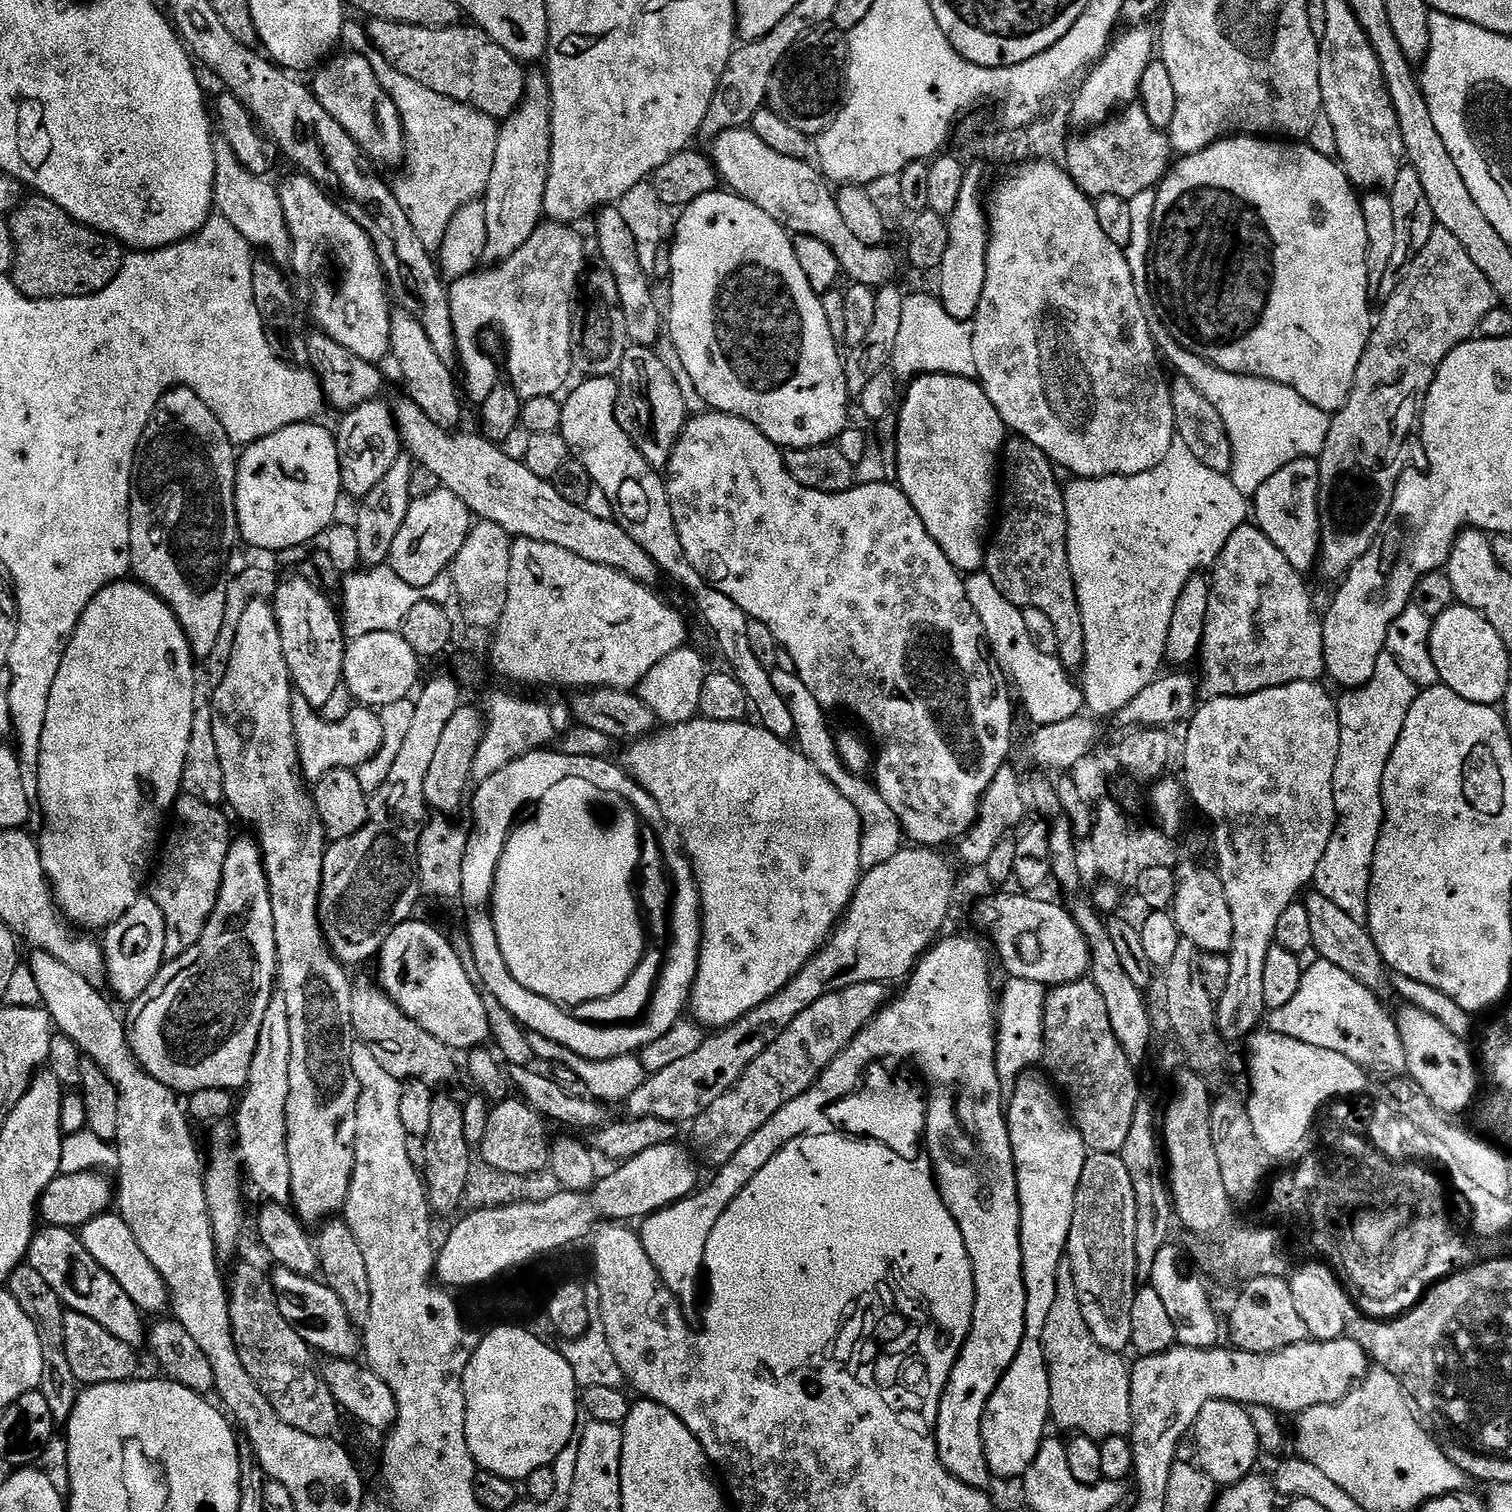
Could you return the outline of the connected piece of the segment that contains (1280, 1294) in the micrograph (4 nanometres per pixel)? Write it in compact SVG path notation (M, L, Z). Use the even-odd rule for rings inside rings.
M1262 1277L1247 1283L1242 1291L1230 1312L1230 1322L1226 1324L1227 1329L1230 1328L1229 1343L1237 1351L1272 1353L1309 1339L1309 1330L1295 1309L1287 1279Z

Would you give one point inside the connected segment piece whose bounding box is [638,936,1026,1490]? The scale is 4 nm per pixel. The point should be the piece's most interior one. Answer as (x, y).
(946, 1018)

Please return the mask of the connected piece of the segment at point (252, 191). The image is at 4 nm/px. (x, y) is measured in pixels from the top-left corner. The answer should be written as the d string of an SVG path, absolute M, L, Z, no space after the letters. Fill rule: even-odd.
M222 138L215 141L216 173L214 174L214 194L212 202L215 211L234 230L246 238L253 249L267 254L277 265L284 266L289 263L292 254L292 239L290 230L286 226L286 214L282 214L282 202L280 201L280 189L275 183L271 184L264 176L255 176L234 158L234 150ZM269 252L269 253L268 253Z

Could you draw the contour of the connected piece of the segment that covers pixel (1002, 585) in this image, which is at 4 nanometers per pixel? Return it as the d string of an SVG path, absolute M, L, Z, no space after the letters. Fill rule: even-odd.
M1012 438L1005 443L1002 453L1002 500L1004 496L1004 517L1000 520L1000 525L996 528L996 537L991 537L990 543L987 545L984 554L984 568L990 574L990 578L994 578L994 586L998 586L1002 590L1002 594L1010 603L1023 606L1024 608L1033 608L1034 610L1042 610L1042 614L1046 614L1046 618L1050 618L1050 622L1054 622L1054 630L1058 633L1058 650L1056 655L1060 657L1060 661L1064 663L1065 668L1069 670L1080 670L1084 667L1084 631L1082 630L1082 614L1078 606L1078 598L1076 597L1076 587L1074 586L1074 578L1070 574L1070 562L1068 561L1068 519L1066 518L1066 506L1064 505L1064 488L1062 484L1056 481L1057 469L1054 467L1048 455L1042 450L1038 450L1038 446L1034 446L1028 440Z

